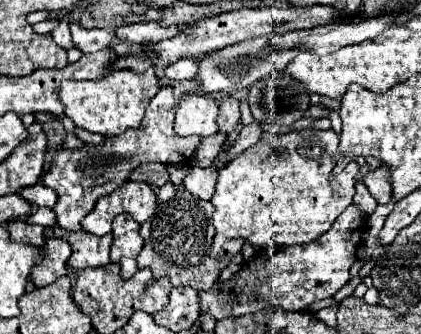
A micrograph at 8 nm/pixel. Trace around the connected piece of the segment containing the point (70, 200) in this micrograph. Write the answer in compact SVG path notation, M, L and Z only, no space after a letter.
M161 87L159 93L149 103L149 109L137 129L127 129L121 137L107 137L107 141L99 147L85 145L83 149L61 149L57 151L49 173L43 175L43 183L57 191L59 201L53 207L57 225L67 231L79 231L81 219L95 207L97 199L109 195L117 187L129 181L129 173L139 167L141 163L163 163L163 165L177 165L189 163L197 145L199 137L179 137L173 133L173 119L175 119L175 97L171 87Z

